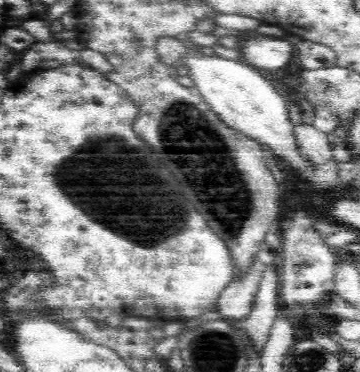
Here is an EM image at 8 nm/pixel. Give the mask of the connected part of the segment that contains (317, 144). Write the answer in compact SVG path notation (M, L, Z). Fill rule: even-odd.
M303 122L295 126L295 137L297 137L299 150L308 155L318 165L318 169L333 160L332 143L327 133L319 131L311 124Z

